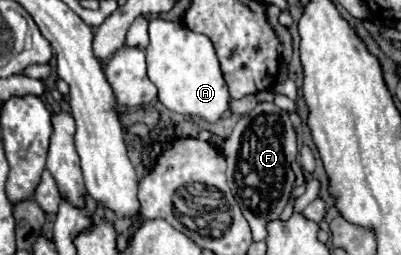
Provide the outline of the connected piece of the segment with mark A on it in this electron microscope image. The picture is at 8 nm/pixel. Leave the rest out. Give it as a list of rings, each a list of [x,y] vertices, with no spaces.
[[[150,19],[150,44],[146,48],[147,75],[158,87],[158,97],[174,113],[188,119],[204,119],[216,123],[230,107],[230,93],[220,71],[212,41],[206,35],[188,31],[182,23]]]

